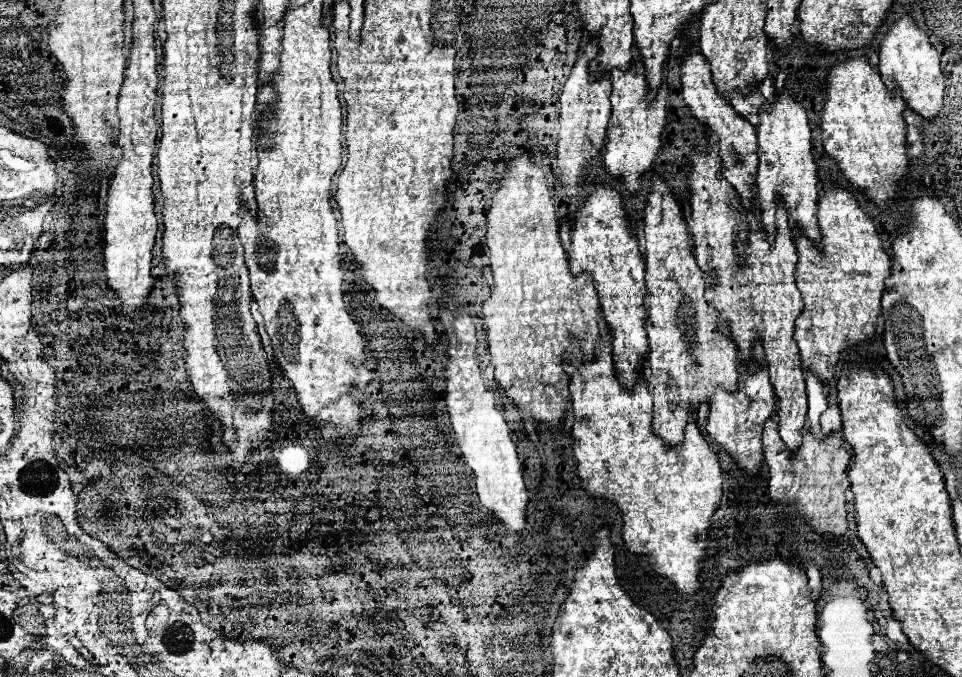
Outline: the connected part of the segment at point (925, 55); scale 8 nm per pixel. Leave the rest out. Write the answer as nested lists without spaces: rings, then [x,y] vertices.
[[[901,14],[883,34],[883,42],[879,46],[879,74],[887,82],[889,88],[899,86],[903,100],[911,110],[915,110],[923,118],[933,118],[943,108],[945,94],[945,76],[939,68],[939,52],[929,42],[925,30],[921,30],[909,14]]]

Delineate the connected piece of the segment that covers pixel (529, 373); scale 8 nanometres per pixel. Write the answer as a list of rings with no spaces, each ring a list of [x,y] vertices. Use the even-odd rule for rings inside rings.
[[[515,156],[509,158],[505,164],[505,174],[499,180],[499,188],[493,192],[493,202],[487,210],[487,246],[489,246],[489,254],[491,254],[491,272],[493,272],[493,286],[491,286],[491,294],[489,298],[483,302],[483,320],[485,320],[485,334],[487,334],[487,344],[489,344],[489,354],[491,354],[491,364],[495,366],[495,380],[499,382],[499,386],[505,390],[505,394],[521,408],[523,412],[523,420],[533,420],[533,422],[543,422],[549,426],[557,426],[567,410],[567,400],[569,400],[569,376],[563,372],[563,360],[571,362],[571,364],[579,364],[585,360],[591,360],[593,356],[593,344],[599,338],[599,296],[593,284],[593,278],[589,272],[581,272],[581,274],[571,274],[569,270],[569,260],[567,254],[563,250],[561,238],[559,238],[559,222],[555,216],[555,206],[551,200],[551,192],[545,180],[543,170],[535,164],[533,156]]]

